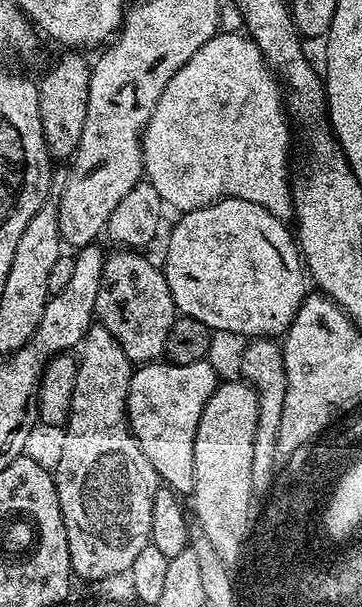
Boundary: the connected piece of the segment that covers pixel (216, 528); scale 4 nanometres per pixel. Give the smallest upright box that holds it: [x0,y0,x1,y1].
[190,379,258,563]

